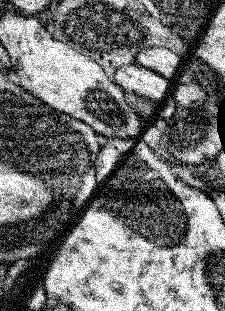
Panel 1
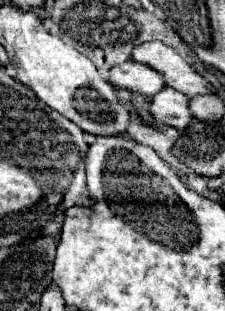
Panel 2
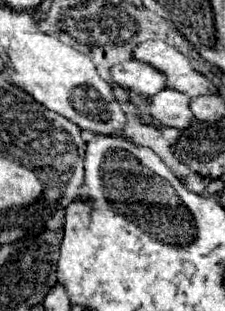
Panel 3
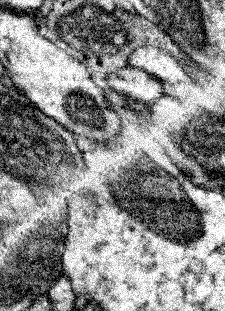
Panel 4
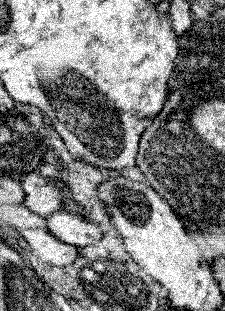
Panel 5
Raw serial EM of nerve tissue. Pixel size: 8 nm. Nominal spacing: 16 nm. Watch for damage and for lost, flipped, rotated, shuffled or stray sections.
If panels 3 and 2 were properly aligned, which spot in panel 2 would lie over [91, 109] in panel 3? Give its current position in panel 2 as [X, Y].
[93, 111]

